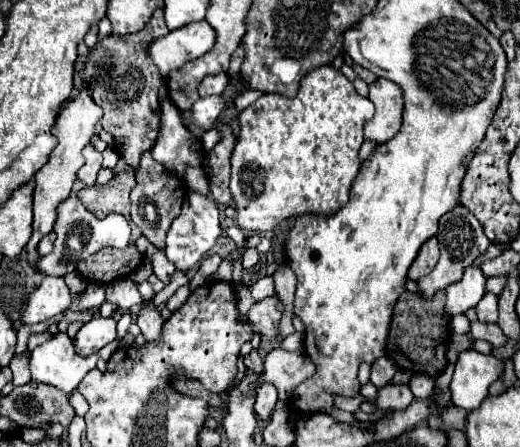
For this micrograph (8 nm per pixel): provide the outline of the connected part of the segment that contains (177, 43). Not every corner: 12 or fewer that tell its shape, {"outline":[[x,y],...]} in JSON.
{"outline":[[206,20],[190,22],[150,44],[150,60],[164,80],[160,102],[168,96],[166,78],[184,62],[214,46]]}

